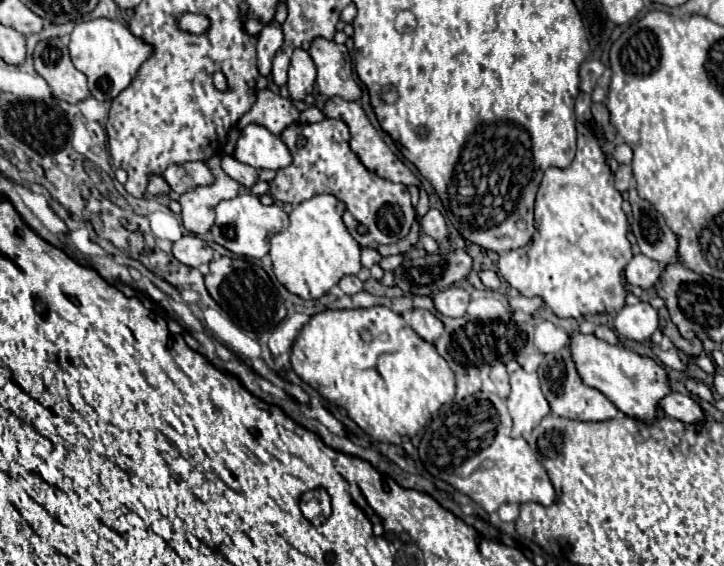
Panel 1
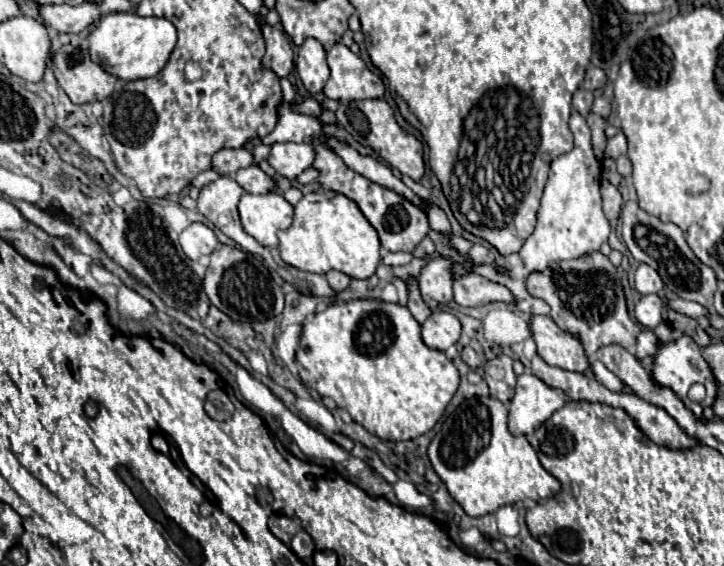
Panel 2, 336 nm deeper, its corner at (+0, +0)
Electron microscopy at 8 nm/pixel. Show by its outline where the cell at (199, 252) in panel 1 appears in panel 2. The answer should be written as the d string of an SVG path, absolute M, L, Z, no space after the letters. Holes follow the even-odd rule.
M194 222L180 234L180 244L188 258L198 260L200 256L210 254L218 246L218 238L206 224Z

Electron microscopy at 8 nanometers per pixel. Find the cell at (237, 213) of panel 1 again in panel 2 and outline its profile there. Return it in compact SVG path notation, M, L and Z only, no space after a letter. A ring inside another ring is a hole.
M268 192L268 194L262 194L262 196L244 194L240 198L238 210L240 210L240 218L242 218L244 230L250 236L254 236L262 246L278 246L278 232L290 228L292 226L292 218L294 218L294 206L290 202L286 202L284 196L280 196L276 192Z

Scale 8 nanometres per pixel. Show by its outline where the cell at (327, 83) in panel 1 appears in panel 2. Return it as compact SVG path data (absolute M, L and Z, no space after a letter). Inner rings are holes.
M338 42L328 50L330 78L324 86L328 98L340 102L384 98L384 82L348 46Z

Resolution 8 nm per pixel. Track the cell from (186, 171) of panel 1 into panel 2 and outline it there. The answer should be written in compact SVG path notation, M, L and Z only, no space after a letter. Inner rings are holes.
M224 148L220 152L214 154L212 158L212 164L214 164L214 170L220 172L220 174L236 174L236 170L240 168L246 168L246 166L252 166L254 164L254 156L250 150L246 148Z

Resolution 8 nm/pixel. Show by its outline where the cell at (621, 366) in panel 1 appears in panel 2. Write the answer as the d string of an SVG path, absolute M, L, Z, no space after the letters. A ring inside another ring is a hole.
M530 316L532 338L538 346L538 356L550 366L574 372L588 372L590 362L578 336L572 336L556 326L550 316Z

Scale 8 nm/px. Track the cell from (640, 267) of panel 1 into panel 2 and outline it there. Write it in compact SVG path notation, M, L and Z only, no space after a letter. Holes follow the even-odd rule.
M640 264L636 270L636 278L634 278L634 286L640 294L656 294L664 288L658 272L654 268L650 268L648 264Z

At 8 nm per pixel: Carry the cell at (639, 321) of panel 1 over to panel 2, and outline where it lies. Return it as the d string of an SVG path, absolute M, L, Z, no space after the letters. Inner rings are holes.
M648 294L640 298L634 314L644 328L656 328L662 322L662 308L664 308L664 302L660 300L660 296Z

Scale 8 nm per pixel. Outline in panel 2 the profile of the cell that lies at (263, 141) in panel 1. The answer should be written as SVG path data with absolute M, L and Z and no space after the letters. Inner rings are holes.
M286 142L286 144L274 144L272 146L268 162L278 174L286 176L288 180L294 180L306 168L312 166L314 158L316 158L316 152L310 144L306 144L306 142L302 142L302 144Z

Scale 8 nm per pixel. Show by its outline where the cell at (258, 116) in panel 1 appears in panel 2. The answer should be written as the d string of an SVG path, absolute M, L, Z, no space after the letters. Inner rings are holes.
M308 98L308 100L304 100L304 102L298 104L296 112L310 114L310 116L320 116L322 114L322 104L318 100L314 100L314 98Z

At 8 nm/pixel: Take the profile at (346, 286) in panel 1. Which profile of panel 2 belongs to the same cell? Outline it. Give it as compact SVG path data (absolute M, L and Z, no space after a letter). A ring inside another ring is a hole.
M330 270L330 272L326 274L326 280L328 280L328 284L332 286L332 290L336 290L336 292L344 290L344 288L348 286L348 282L350 282L350 278L348 278L346 274L338 272L338 270Z

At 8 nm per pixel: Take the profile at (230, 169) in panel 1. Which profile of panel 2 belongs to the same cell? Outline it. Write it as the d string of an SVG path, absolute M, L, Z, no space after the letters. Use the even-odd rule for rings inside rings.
M256 164L248 168L240 168L234 174L234 180L248 192L248 194L268 194L274 188L274 180L264 174Z

